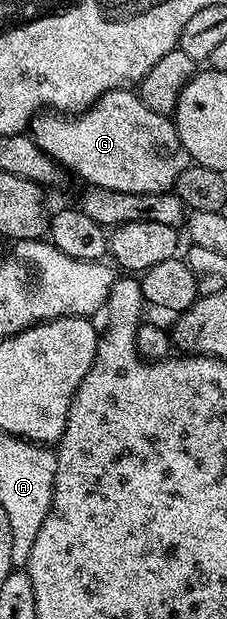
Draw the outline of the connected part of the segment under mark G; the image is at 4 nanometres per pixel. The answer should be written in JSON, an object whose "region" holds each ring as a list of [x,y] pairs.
{"region":[[[132,89],[111,91],[79,113],[41,113],[32,120],[30,134],[33,142],[59,163],[65,172],[85,179],[85,184],[114,189],[118,193],[162,193],[175,188],[178,177],[190,166],[190,160],[169,116],[154,113]]]}

